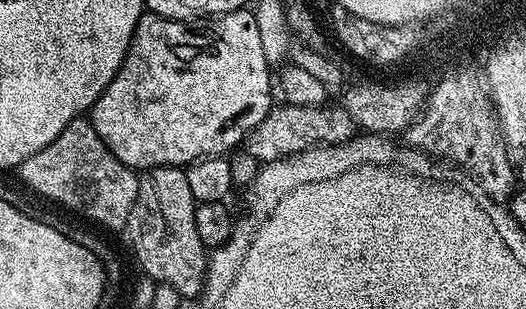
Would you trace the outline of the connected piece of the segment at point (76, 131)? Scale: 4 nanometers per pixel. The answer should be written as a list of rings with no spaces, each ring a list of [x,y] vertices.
[[[88,119],[71,121],[62,131],[62,135],[54,139],[54,143],[42,147],[42,151],[30,155],[30,159],[22,162],[18,173],[29,185],[27,188],[33,194],[36,192],[38,196],[45,197],[40,198],[45,202],[53,201],[56,204],[53,206],[61,210],[71,211],[73,214],[81,213],[82,216],[89,217],[84,218],[89,222],[97,221],[92,222],[97,226],[105,225],[108,229],[119,231],[124,231],[127,227],[140,181],[137,170],[119,161],[114,151],[110,151],[110,147],[102,143],[98,131],[94,131],[92,122]]]

